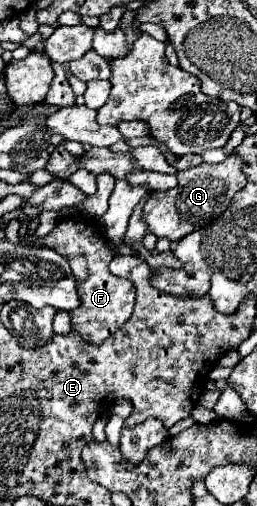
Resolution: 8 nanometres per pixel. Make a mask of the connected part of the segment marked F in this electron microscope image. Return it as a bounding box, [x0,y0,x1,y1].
[20,217,136,345]

